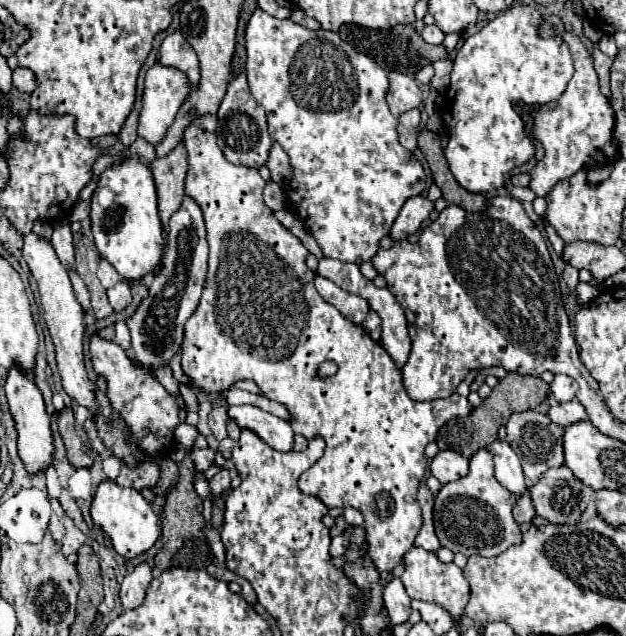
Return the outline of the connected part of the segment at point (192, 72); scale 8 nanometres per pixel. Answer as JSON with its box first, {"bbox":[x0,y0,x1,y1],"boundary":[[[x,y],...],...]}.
{"bbox":[158,30,200,90],"boundary":[[[176,30],[172,34],[168,34],[158,50],[158,62],[162,66],[170,66],[176,68],[180,72],[186,74],[190,90],[196,90],[200,84],[200,64],[198,64],[198,56],[192,50],[192,46],[184,40],[182,32]]]}

